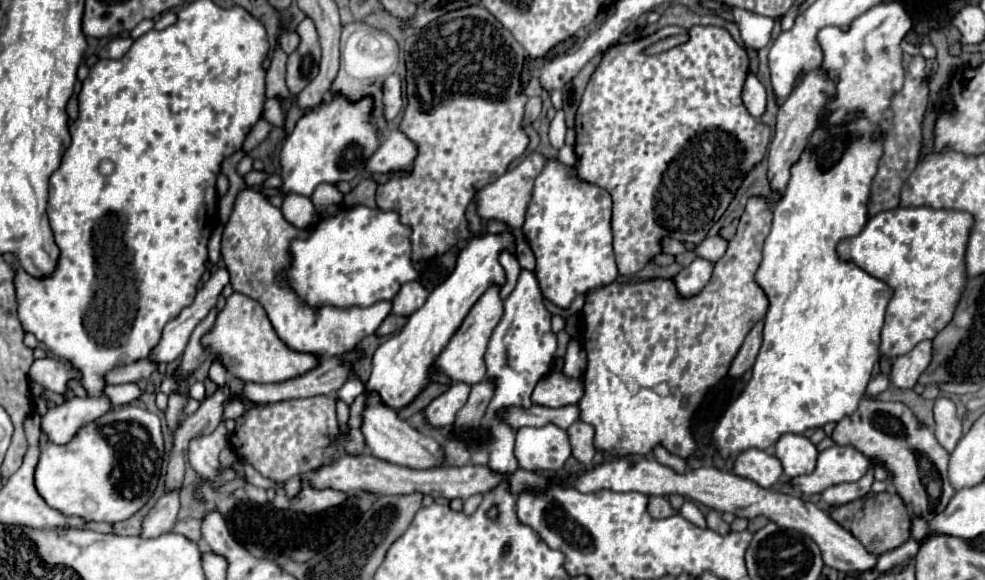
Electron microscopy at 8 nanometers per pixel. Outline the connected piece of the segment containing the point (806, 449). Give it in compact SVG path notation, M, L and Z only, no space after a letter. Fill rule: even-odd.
M782 435L774 445L774 455L780 459L788 477L808 475L816 467L818 451L804 435Z

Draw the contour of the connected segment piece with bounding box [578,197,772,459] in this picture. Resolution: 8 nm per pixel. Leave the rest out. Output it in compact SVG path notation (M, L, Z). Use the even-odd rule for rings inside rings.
M748 199L726 255L714 263L714 273L708 285L692 297L682 297L676 291L674 281L662 277L642 283L610 283L586 295L582 315L586 321L584 351L588 355L588 367L584 373L584 395L578 401L578 409L580 421L596 429L594 447L602 455L650 455L658 445L682 459L688 459L698 451L692 435L692 415L702 405L704 395L726 377L746 335L768 311L768 299L756 285L754 275L760 267L762 243L770 233L770 223L772 211L766 199ZM660 385L668 387L666 395L656 393L656 387Z

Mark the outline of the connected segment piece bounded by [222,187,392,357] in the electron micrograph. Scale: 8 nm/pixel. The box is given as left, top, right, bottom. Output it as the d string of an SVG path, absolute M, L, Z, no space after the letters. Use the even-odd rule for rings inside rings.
M246 187L244 191L238 193L236 203L234 203L234 211L224 227L224 235L222 235L222 257L226 263L226 269L230 271L230 285L234 287L234 291L256 299L268 313L268 319L272 321L278 337L294 351L304 351L304 353L314 353L318 357L326 357L326 355L340 355L346 353L350 349L354 349L364 337L372 335L380 323L386 319L386 315L392 311L392 301L376 301L370 307L348 307L348 309L340 309L334 305L318 305L312 307L308 305L302 297L296 295L296 291L288 285L286 279L278 279L278 275L286 269L290 269L292 265L292 257L290 257L290 243L294 239L306 239L310 235L310 231L300 231L294 225L290 225L282 211L276 209L266 195L262 195L256 189Z

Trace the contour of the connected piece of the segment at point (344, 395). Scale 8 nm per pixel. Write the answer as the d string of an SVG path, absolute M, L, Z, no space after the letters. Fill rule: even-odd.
M350 373L350 379L344 383L344 387L338 391L338 397L344 401L344 403L352 403L360 393L364 393L364 383L360 379L356 379L354 373Z

